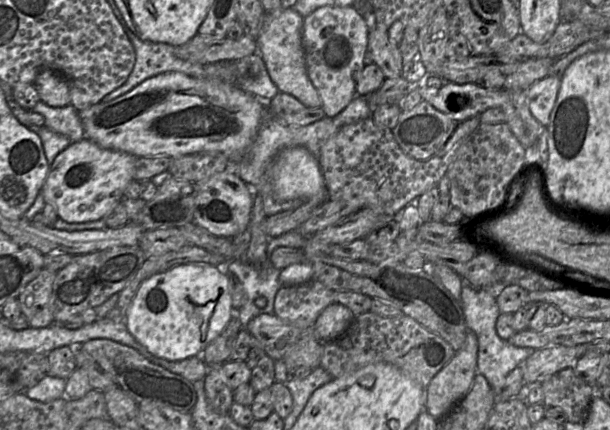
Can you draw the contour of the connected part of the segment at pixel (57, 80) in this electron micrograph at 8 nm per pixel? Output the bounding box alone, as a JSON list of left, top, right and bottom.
[33,68,70,107]

